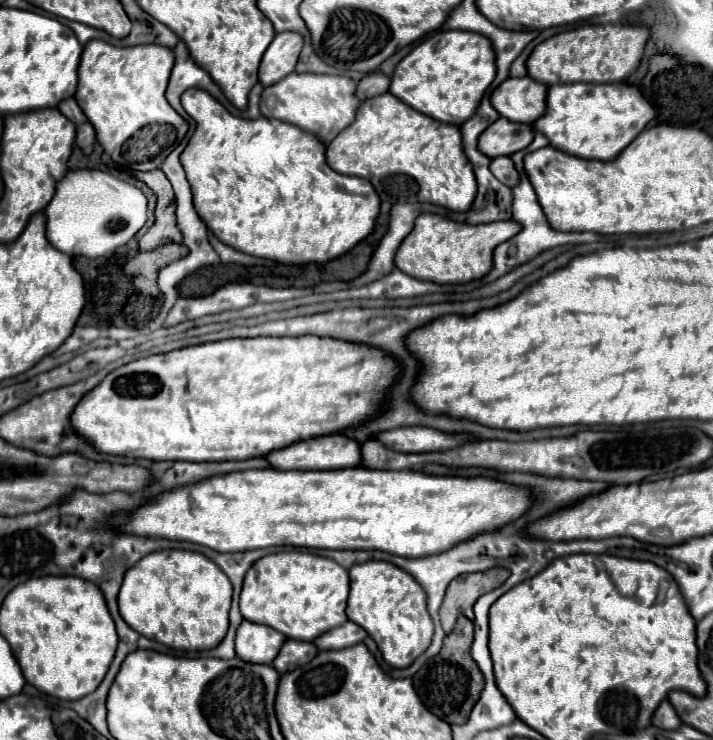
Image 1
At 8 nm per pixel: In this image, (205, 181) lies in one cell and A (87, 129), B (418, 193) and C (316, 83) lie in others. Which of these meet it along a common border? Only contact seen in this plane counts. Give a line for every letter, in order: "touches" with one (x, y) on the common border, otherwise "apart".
A: apart
B: touches (350, 175)
C: touches (296, 126)

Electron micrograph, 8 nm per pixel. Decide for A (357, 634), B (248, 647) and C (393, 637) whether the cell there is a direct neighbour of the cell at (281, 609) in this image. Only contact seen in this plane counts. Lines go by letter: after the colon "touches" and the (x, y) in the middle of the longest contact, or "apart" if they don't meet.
A: touches (329, 630)
B: touches (266, 626)
C: touches (348, 594)

